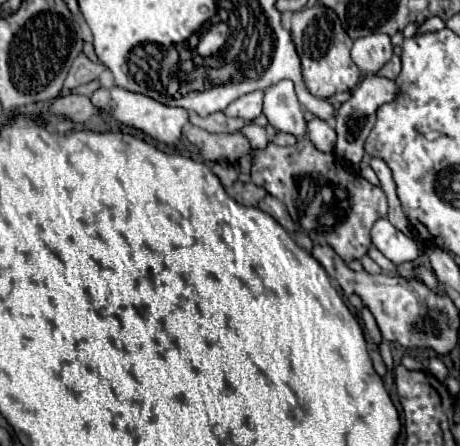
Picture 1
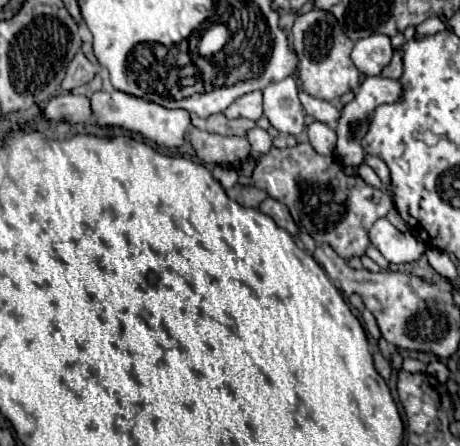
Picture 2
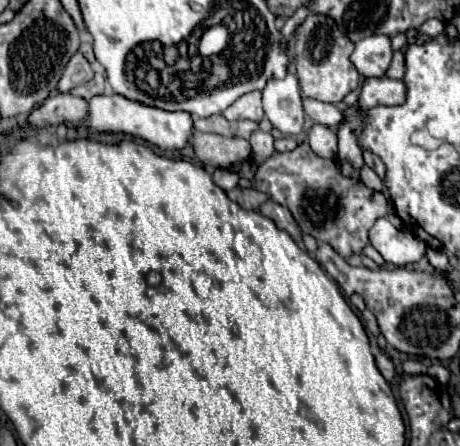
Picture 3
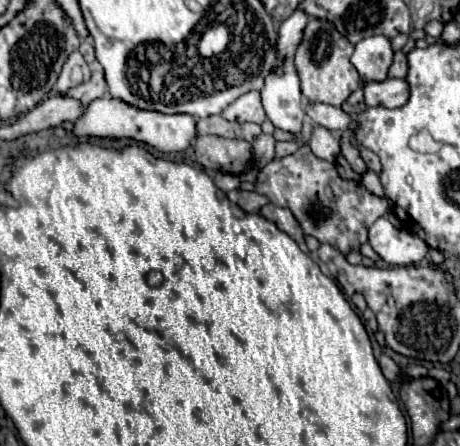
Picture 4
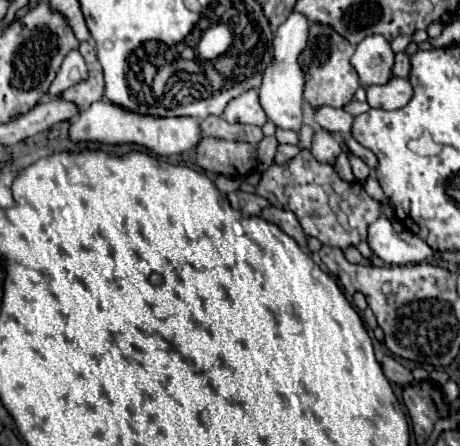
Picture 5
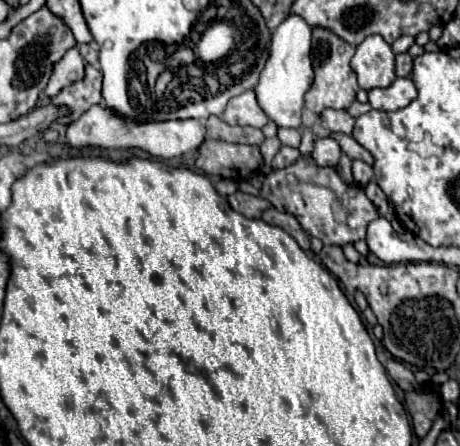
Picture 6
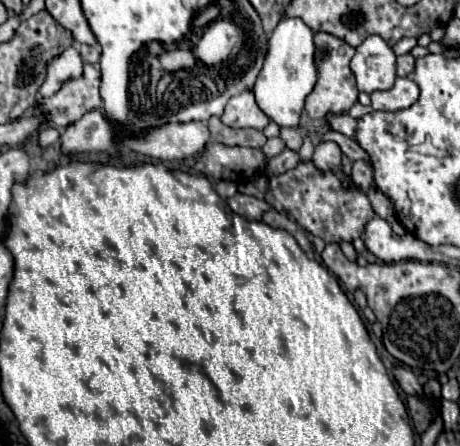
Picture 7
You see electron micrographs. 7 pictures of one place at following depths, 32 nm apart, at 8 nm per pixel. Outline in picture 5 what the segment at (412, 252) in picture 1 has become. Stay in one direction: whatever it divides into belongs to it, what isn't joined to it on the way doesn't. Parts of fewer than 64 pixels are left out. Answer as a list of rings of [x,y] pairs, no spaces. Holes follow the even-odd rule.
[[[380,216],[368,226],[368,244],[386,264],[418,264],[428,256],[434,258],[432,248],[412,232],[404,232],[404,240],[392,228],[390,220]]]

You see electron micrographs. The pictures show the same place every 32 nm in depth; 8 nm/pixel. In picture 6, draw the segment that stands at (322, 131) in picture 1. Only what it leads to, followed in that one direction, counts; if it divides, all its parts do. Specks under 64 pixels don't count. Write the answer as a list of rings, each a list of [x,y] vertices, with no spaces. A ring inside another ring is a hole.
[[[316,136],[314,140],[314,150],[312,150],[312,158],[316,160],[316,164],[320,166],[336,166],[338,158],[340,158],[340,144],[330,138],[330,136]]]

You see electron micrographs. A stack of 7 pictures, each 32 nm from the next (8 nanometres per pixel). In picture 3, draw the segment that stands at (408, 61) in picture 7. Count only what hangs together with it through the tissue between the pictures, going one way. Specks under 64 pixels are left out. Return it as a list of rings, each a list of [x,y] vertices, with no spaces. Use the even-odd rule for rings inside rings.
[[[394,52],[392,64],[386,70],[386,76],[388,78],[402,78],[404,76],[404,54],[402,52]]]

